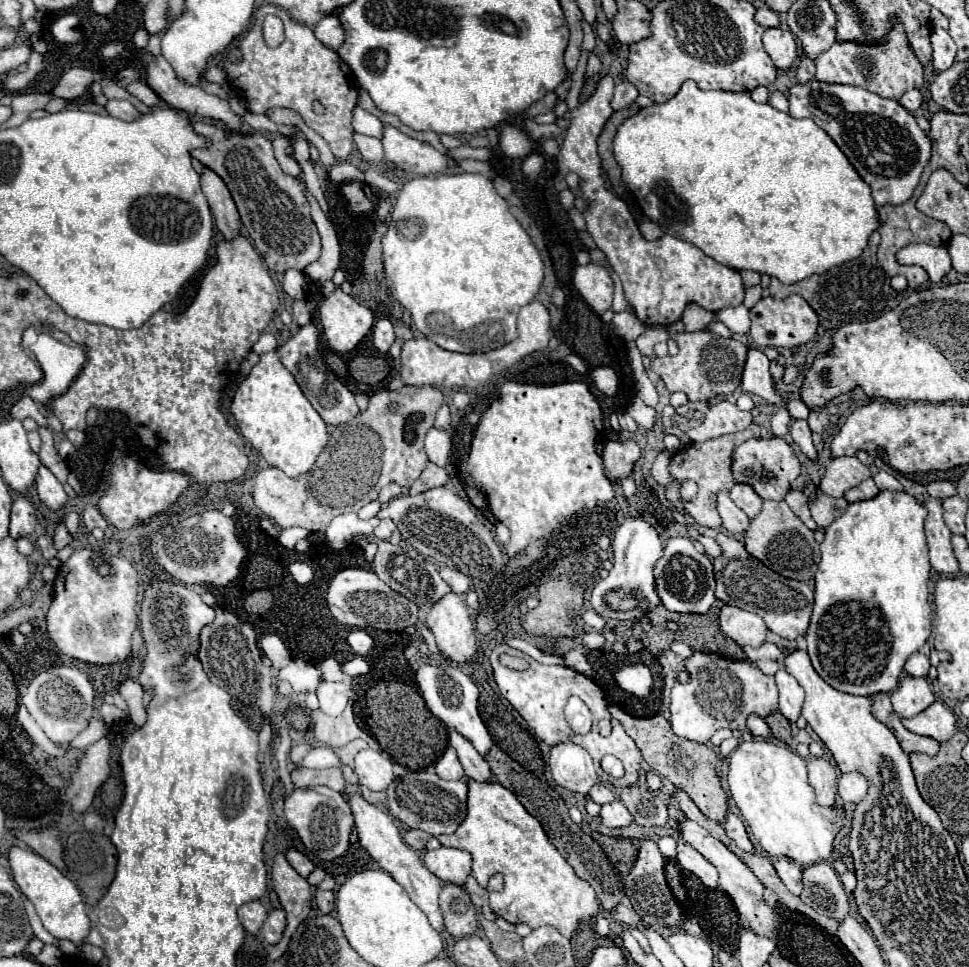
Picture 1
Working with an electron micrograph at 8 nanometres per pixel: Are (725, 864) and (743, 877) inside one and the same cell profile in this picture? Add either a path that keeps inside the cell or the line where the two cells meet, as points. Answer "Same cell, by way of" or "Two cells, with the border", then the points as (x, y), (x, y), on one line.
Same cell, by way of (735, 868)

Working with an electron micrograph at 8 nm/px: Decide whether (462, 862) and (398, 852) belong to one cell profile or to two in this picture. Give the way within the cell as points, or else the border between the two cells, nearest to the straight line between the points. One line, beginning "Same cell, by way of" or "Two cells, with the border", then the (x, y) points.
Two cells, with the border (421, 854), (424, 865), (432, 873), (434, 873), (434, 875), (436, 875), (438, 879), (441, 879), (441, 882), (443, 882), (443, 884)

